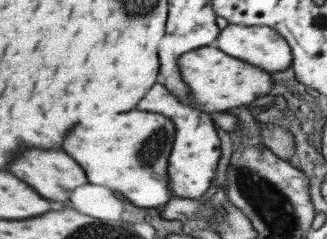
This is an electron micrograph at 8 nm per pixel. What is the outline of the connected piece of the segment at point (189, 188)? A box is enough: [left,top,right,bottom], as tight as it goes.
[134,82,220,200]

